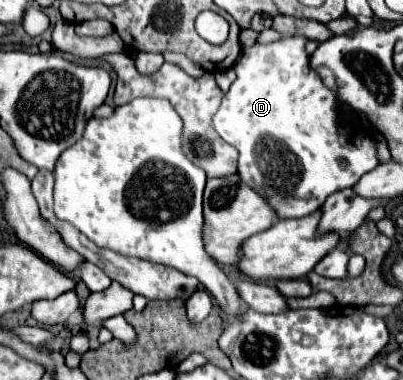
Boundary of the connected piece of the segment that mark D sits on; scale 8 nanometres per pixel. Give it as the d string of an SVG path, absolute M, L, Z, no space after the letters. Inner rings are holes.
M291 36L281 38L273 44L255 44L251 48L243 48L239 60L233 66L237 80L225 94L221 108L213 118L217 134L239 150L241 180L247 182L247 186L251 186L255 192L259 192L259 196L269 200L279 220L313 214L323 206L329 194L355 186L363 174L379 164L375 144L371 144L367 130L339 130L339 114L343 114L343 110L339 108L339 98L335 96L335 92L325 88L319 76L309 68L305 42L307 40L303 36ZM339 158L345 158L347 166L341 166Z

